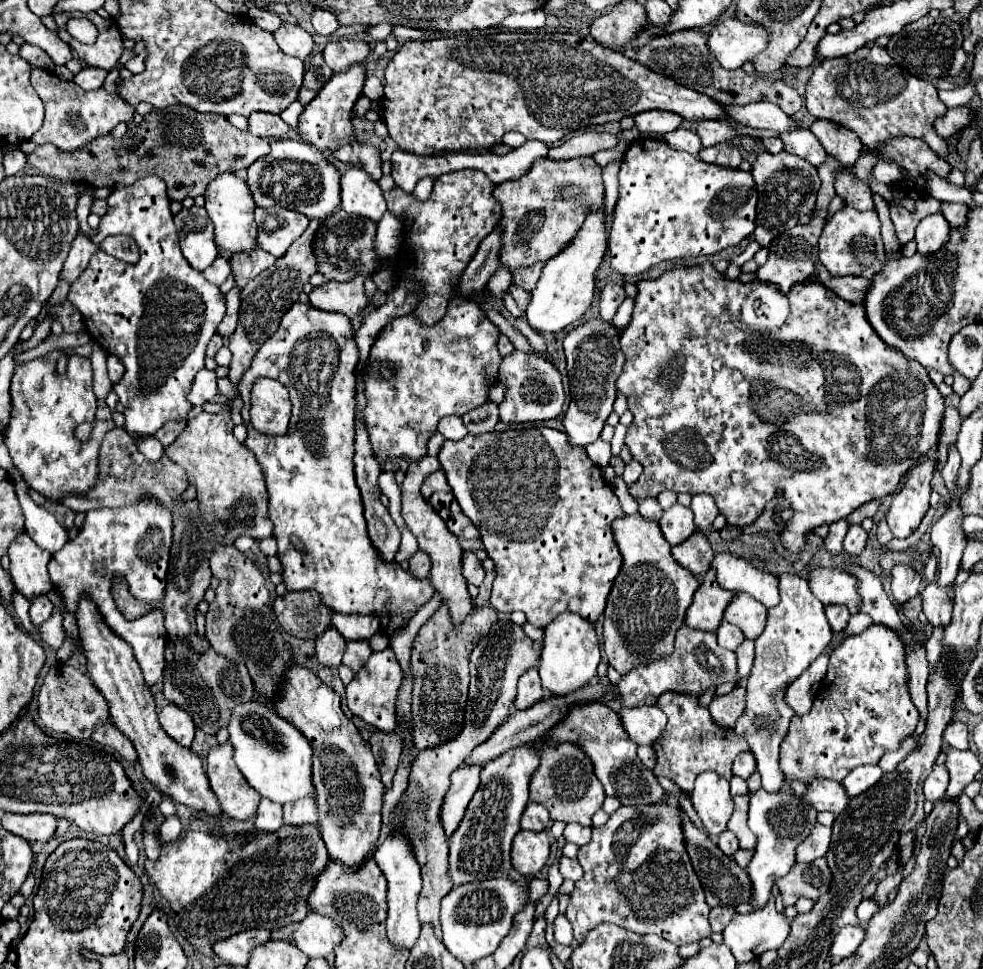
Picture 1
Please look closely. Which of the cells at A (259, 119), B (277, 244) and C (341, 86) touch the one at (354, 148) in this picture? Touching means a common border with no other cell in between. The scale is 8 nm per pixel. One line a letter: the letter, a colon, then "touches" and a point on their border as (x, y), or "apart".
A: apart
B: apart
C: touches (343, 145)

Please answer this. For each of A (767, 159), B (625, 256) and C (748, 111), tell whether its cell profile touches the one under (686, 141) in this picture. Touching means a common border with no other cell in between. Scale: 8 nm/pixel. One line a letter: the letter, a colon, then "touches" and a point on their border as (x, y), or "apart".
A: apart
B: touches (678, 149)
C: apart

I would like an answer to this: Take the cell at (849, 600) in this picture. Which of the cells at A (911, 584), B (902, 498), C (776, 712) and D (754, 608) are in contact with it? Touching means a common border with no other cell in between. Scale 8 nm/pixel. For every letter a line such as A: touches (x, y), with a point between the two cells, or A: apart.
A: apart
B: apart
C: touches (813, 593)
D: apart

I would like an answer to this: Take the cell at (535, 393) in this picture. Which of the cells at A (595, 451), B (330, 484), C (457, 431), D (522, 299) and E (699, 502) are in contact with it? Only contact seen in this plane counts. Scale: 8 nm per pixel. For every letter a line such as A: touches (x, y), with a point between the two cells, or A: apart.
A: apart
B: apart
C: apart
D: apart
E: apart

